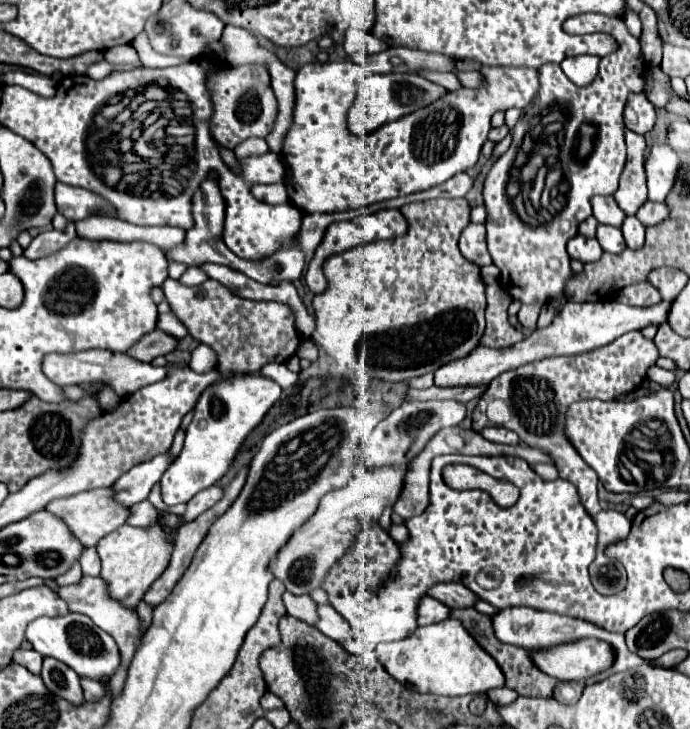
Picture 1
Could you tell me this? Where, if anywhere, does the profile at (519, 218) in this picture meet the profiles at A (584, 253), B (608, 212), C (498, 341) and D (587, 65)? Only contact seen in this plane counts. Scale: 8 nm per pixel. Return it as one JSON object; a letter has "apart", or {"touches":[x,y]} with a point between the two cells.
{"A":{"touches":[566,245]},"B":{"touches":[595,195]},"C":{"touches":[505,290]},"D":{"touches":[573,81]}}

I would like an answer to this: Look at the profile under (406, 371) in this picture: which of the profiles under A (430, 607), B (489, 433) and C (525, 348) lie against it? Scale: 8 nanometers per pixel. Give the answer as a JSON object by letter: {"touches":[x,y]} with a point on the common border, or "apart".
{"A":"apart","B":"apart","C":{"touches":[456,358]}}

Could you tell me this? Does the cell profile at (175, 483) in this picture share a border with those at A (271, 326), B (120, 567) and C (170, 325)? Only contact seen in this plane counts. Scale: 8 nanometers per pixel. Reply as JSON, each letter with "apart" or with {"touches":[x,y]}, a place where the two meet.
{"A":{"touches":[240,373]},"B":"apart","C":"apart"}

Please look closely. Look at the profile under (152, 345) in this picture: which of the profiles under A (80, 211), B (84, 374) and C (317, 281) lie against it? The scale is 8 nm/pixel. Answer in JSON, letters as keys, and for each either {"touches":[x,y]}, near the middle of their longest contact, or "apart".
{"A":"apart","B":{"touches":[137,360]},"C":"apart"}

